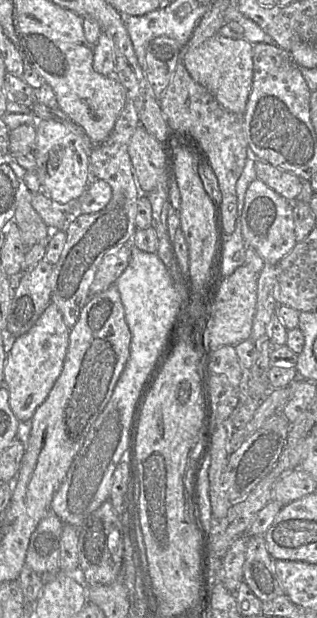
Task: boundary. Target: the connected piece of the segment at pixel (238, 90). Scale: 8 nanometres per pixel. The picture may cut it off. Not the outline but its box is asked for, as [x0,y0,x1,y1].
[181,33,253,115]

